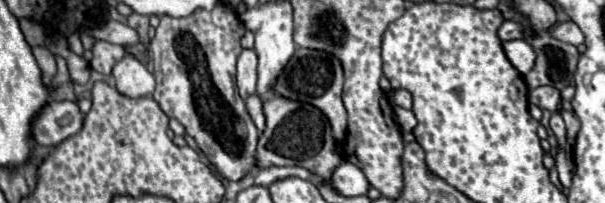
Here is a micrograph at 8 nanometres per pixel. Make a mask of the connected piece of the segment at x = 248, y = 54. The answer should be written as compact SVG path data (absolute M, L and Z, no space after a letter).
M243 50L237 60L237 76L235 76L239 96L245 100L247 96L257 92L257 56L253 50Z

